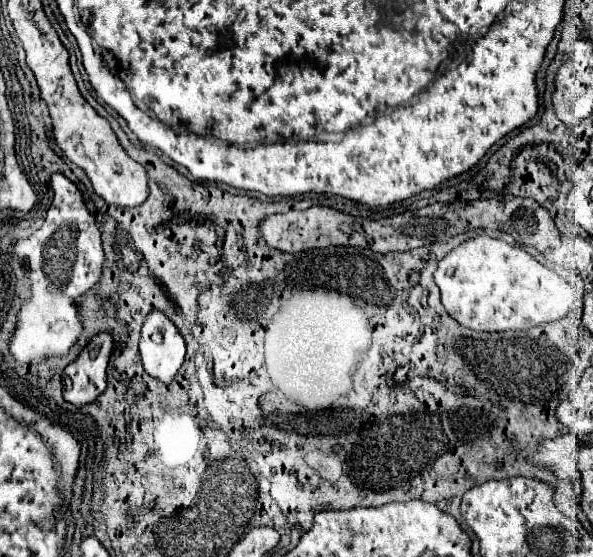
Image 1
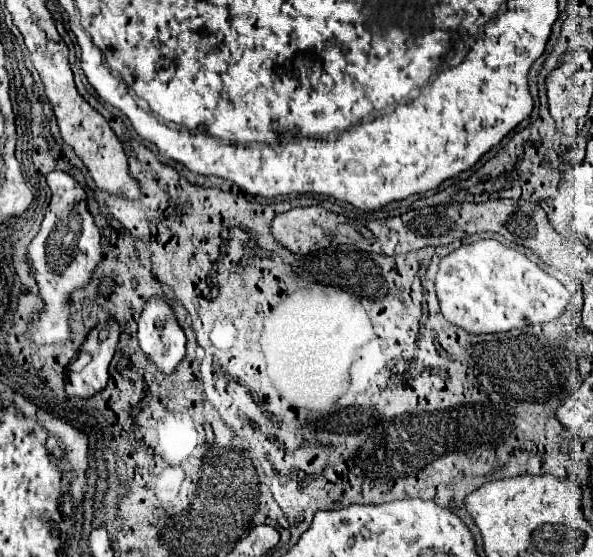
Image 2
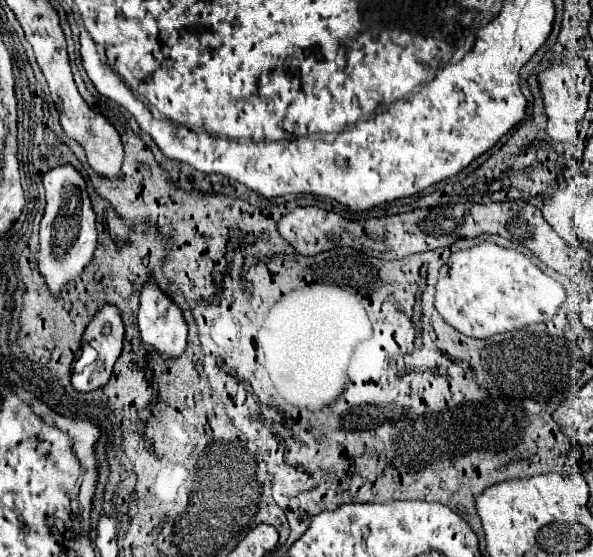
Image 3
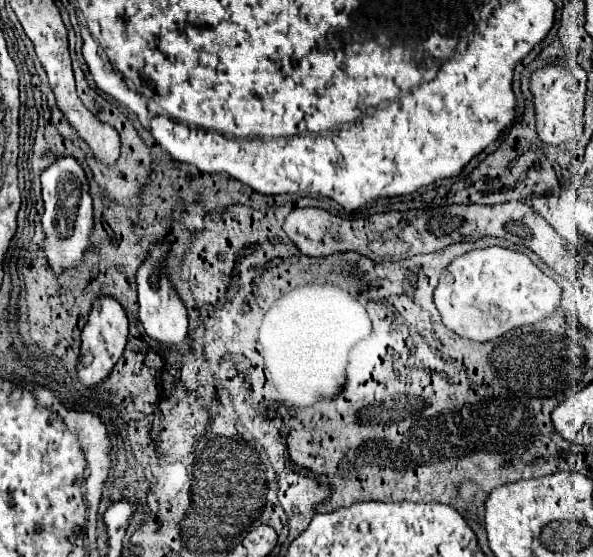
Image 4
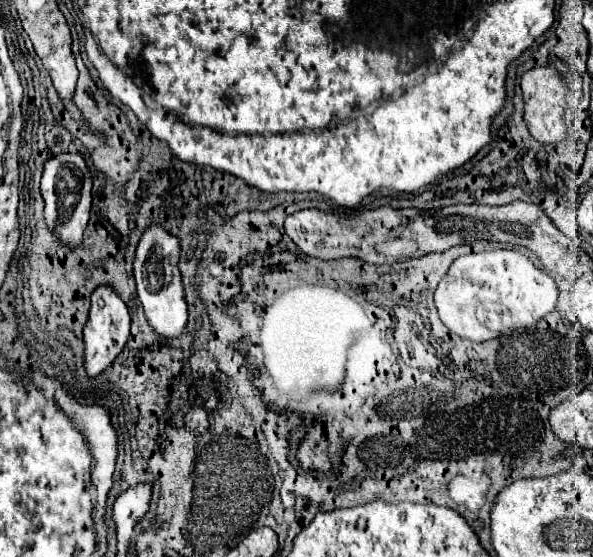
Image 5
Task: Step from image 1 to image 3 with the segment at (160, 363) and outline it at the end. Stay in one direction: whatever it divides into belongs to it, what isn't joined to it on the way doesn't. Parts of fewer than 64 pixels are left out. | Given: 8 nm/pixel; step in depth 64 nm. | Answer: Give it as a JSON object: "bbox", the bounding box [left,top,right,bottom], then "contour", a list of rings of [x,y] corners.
{"bbox":[138,286,186,360],"contour":[[[146,286],[140,294],[138,328],[142,342],[162,358],[174,360],[186,348],[186,322],[180,308],[156,286]]]}

